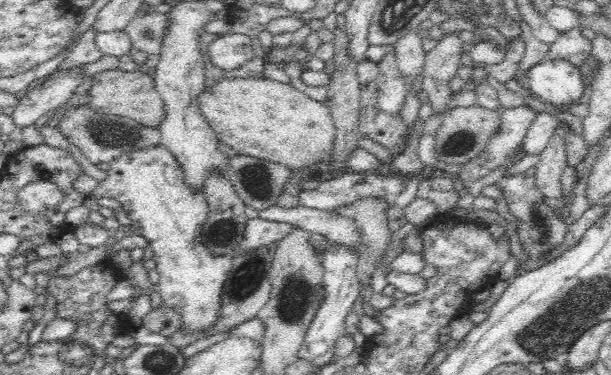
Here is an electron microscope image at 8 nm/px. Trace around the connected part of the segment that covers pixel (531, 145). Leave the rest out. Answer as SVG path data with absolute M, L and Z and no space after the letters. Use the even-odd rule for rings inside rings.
M538 112L535 122L528 129L522 145L521 155L538 156L548 147L550 138L560 121L550 113Z

